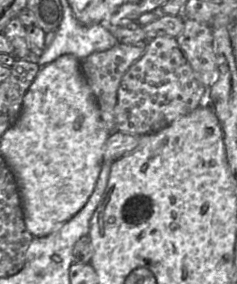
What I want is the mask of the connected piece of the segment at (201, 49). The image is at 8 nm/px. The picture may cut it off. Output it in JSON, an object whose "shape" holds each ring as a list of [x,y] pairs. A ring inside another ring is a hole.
{"shape":[[[184,19],[184,29],[176,40],[196,79],[209,89],[217,77],[211,28],[195,20]]]}

